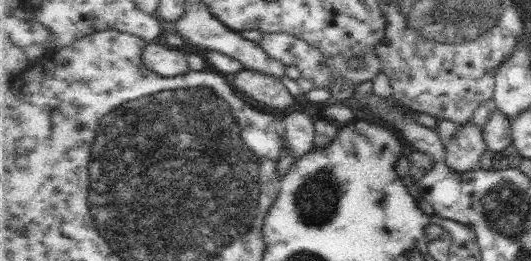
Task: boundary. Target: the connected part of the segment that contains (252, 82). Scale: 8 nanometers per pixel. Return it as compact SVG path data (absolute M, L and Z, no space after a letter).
M246 68L236 75L235 85L241 92L263 103L263 106L289 108L295 102L295 96L289 92L282 78L269 76L265 72Z

